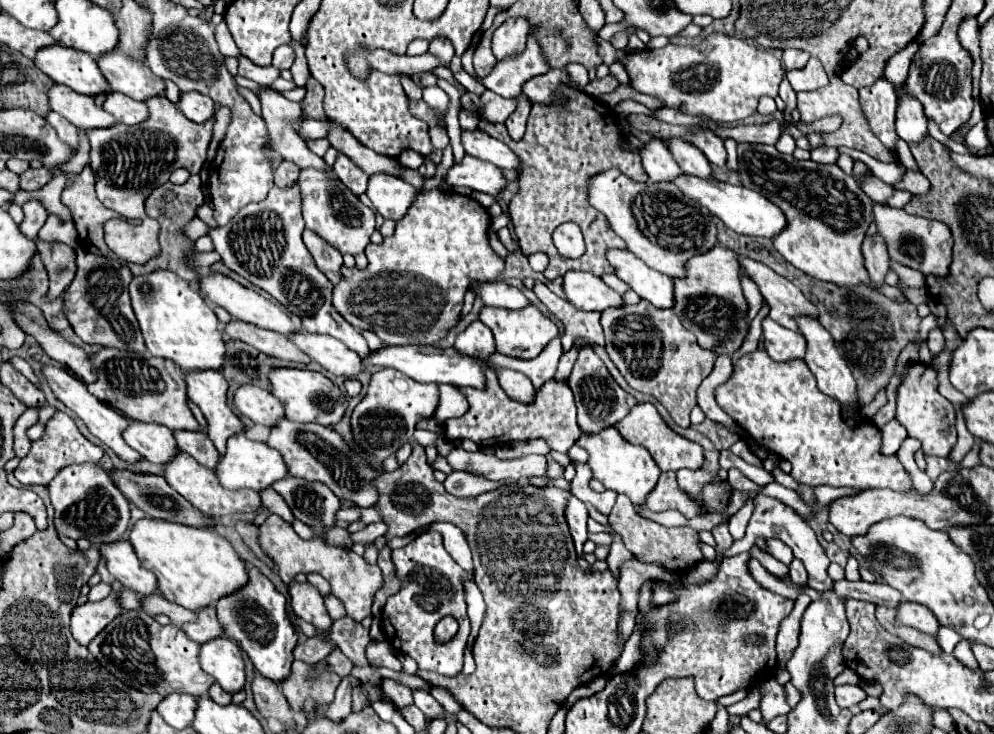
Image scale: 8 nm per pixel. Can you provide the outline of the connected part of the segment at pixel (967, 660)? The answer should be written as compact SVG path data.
M962 639L958 645L956 645L956 649L952 651L952 655L960 661L960 663L964 663L964 665L968 665L968 669L972 667L972 669L978 669L978 665L976 665L976 657L972 657L972 649L970 649L970 641L966 641L966 639Z

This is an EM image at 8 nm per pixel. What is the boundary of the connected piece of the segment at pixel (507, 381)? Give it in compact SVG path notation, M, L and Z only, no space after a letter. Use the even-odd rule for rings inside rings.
M496 369L498 373L498 381L502 385L502 389L516 401L532 401L534 395L536 395L536 389L532 385L532 381L524 375L524 373L518 373L514 369Z

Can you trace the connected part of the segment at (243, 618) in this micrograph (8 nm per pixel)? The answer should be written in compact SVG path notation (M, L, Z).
M250 567L246 587L236 589L236 593L230 593L228 597L220 597L220 603L216 603L216 615L220 625L224 625L224 635L234 639L238 647L248 653L256 671L276 683L290 675L292 649L298 637L294 625L286 617L286 597L278 593L274 583L264 577L258 567Z

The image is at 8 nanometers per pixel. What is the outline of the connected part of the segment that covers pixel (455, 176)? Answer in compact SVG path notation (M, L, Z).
M464 155L460 163L454 163L444 181L450 187L470 187L488 195L498 195L506 185L502 171L496 169L496 165L488 165L488 161L480 161L472 155Z

